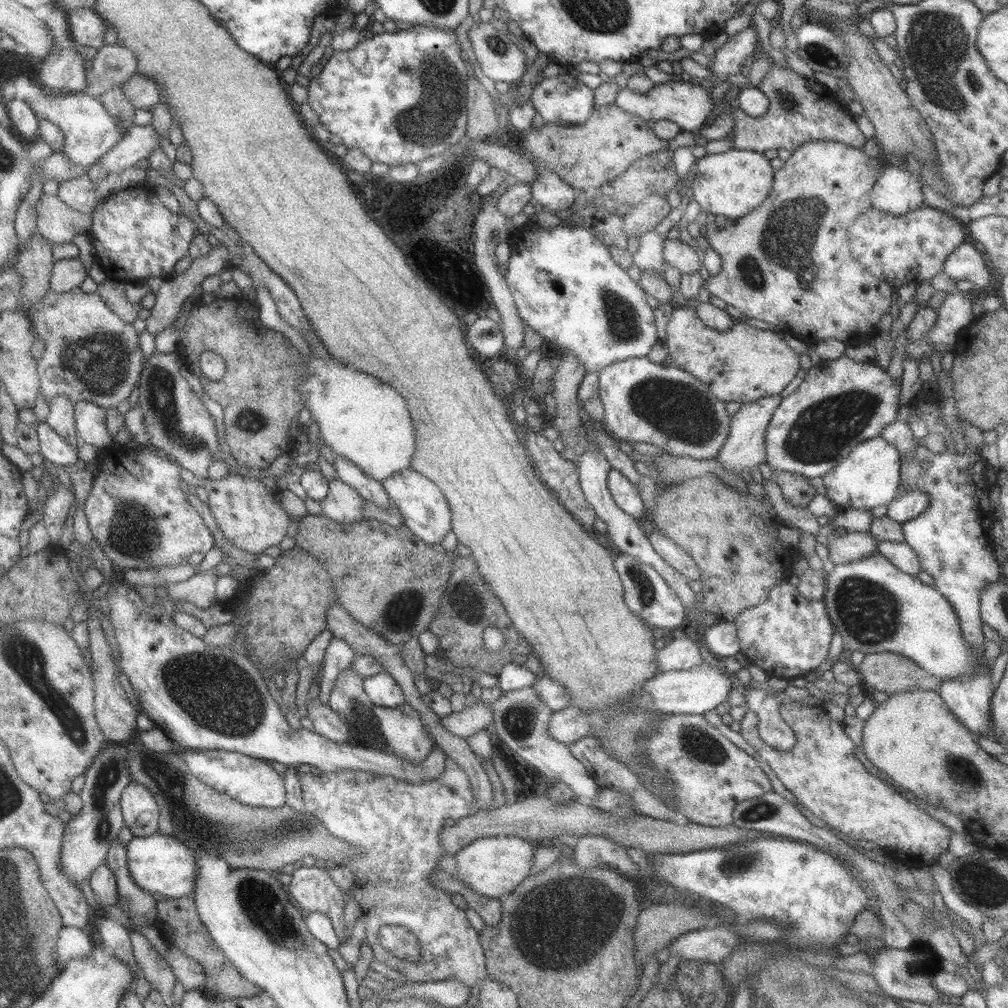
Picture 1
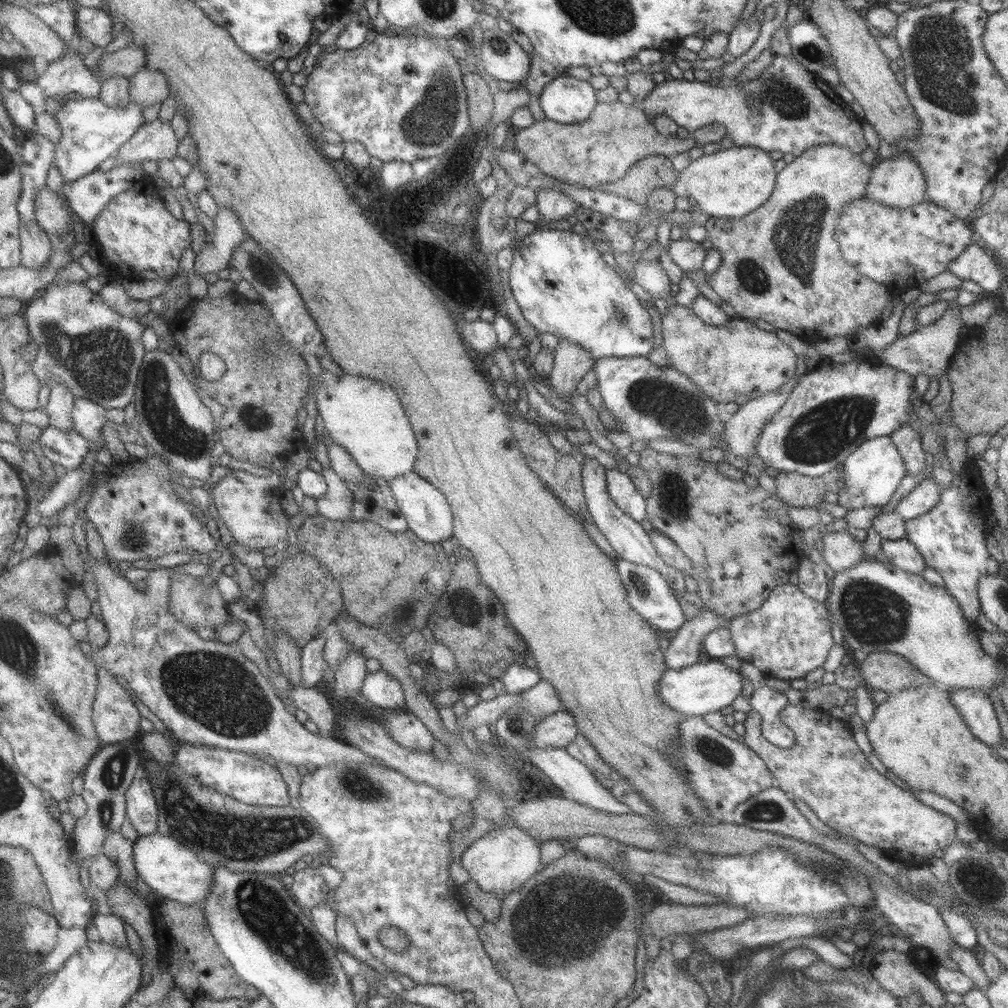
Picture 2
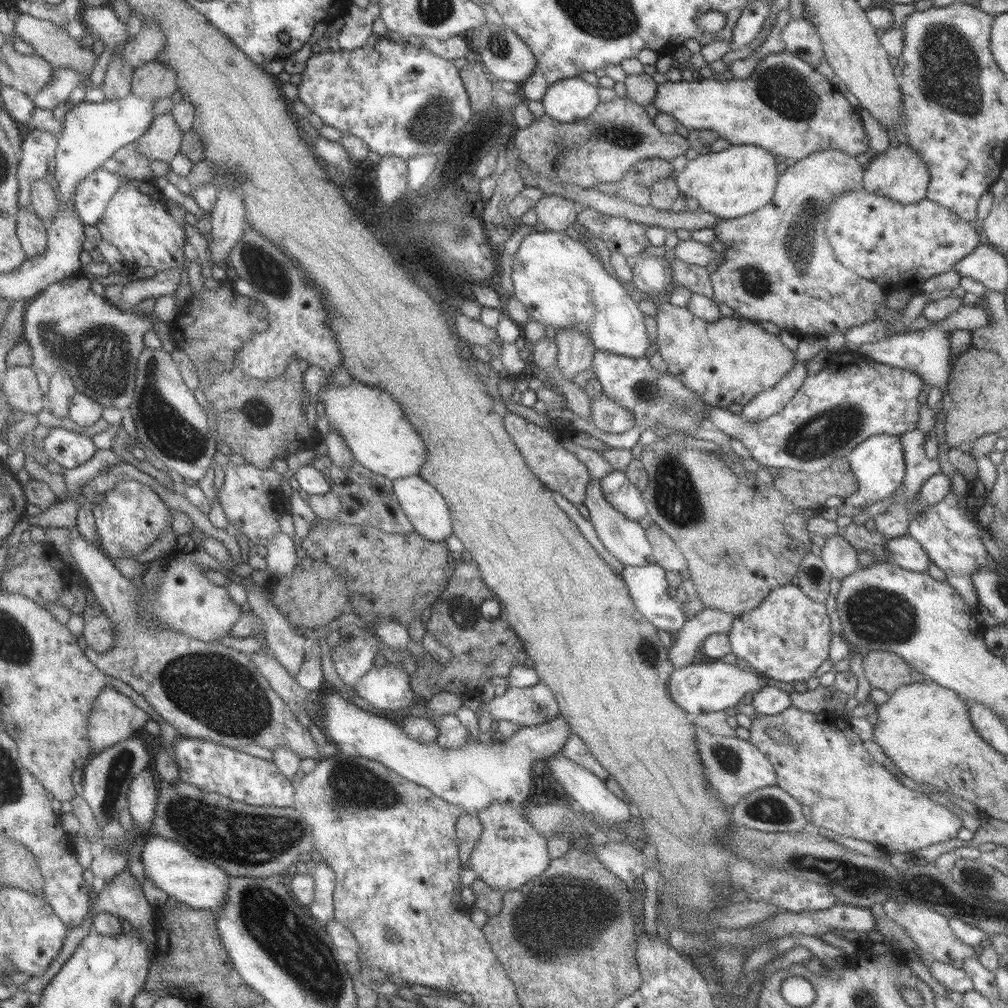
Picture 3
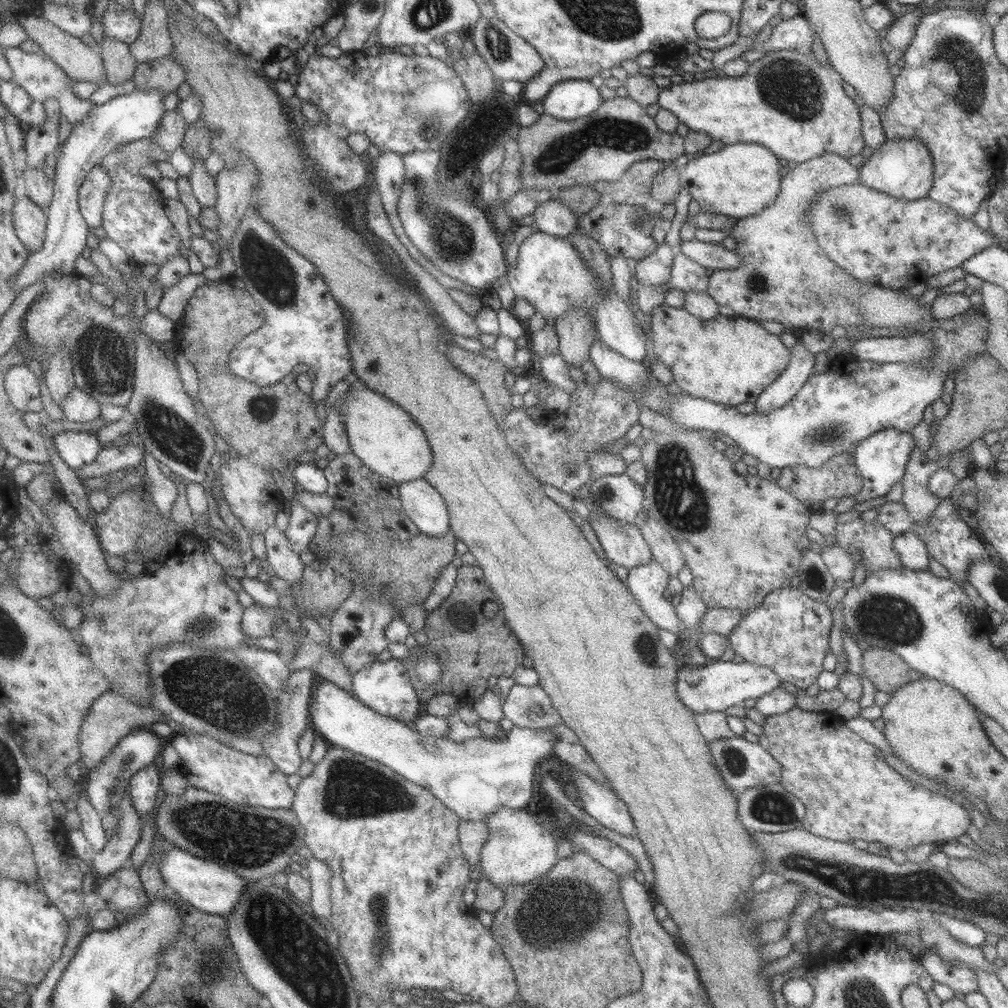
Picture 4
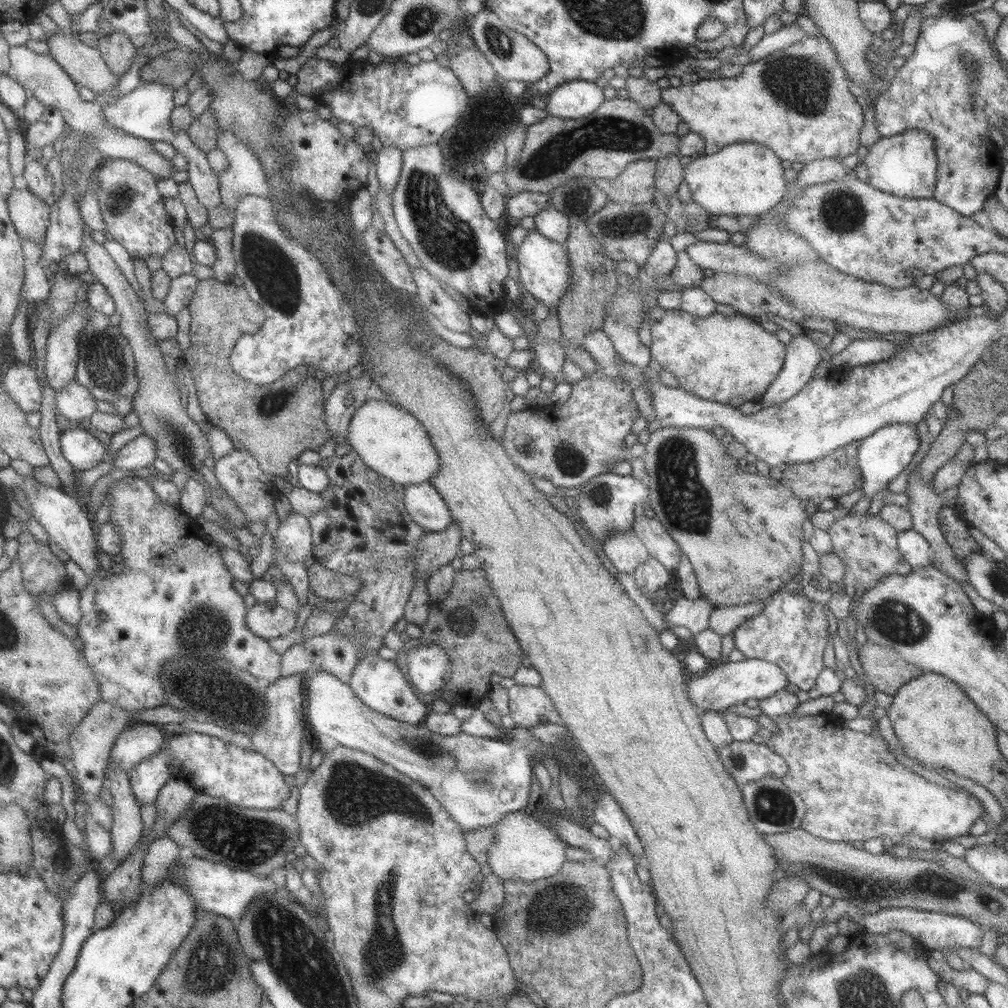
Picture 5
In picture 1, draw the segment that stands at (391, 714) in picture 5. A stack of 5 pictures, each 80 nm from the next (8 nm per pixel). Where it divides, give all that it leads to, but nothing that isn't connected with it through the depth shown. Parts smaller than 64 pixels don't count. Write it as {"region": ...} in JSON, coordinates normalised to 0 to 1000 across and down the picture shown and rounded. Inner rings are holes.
{"region":[[[381,665],[359,674],[359,682],[371,700],[392,702],[402,697],[397,681]]]}

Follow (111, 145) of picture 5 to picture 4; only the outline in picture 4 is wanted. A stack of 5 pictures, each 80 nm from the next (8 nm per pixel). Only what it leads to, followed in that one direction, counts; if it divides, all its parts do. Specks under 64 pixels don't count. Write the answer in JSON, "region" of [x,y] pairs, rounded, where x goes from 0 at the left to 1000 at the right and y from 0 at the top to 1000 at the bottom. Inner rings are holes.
{"region":[[[7,47],[3,51],[5,60],[12,69],[12,80],[17,83],[32,100],[45,101],[47,97],[57,99],[60,113],[66,121],[77,122],[84,117],[85,111],[92,105],[88,99],[77,99],[70,92],[72,81],[65,73],[45,54],[41,52],[25,53],[19,47]]]}

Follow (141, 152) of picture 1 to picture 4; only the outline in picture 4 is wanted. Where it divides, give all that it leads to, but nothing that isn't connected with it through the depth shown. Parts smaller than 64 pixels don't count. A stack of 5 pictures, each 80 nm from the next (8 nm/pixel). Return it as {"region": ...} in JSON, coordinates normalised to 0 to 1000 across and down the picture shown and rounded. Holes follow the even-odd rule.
{"region":[[[175,108],[164,110],[160,114],[157,126],[149,135],[149,139],[169,154],[180,145],[185,127],[186,123],[177,114]]]}

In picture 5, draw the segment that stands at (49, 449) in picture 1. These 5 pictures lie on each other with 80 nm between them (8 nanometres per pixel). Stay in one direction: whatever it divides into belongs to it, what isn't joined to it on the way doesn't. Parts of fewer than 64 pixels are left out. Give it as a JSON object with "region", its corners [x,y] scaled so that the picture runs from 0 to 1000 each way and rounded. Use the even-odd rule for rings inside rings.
{"region":[[[65,426],[58,438],[61,451],[78,468],[95,462],[105,452],[102,440],[92,431],[88,431],[86,426]]]}

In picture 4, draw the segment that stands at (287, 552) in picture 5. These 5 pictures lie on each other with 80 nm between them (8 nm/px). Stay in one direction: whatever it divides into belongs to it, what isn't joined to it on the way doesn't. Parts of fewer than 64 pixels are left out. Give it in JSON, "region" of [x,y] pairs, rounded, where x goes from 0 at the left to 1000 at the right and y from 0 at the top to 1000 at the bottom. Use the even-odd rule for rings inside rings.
{"region":[[[293,494],[288,499],[288,513],[286,521],[281,528],[291,548],[297,550],[299,546],[306,544],[306,540],[310,536],[315,521],[315,513],[307,508],[307,506],[301,506],[299,500]]]}

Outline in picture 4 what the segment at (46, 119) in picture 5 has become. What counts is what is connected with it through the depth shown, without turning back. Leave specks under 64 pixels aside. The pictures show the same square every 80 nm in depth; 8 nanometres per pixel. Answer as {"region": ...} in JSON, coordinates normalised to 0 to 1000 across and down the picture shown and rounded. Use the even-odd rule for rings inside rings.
{"region":[[[47,97],[42,101],[47,114],[47,119],[41,125],[35,125],[23,133],[24,150],[26,153],[25,167],[39,169],[43,165],[43,159],[49,152],[54,152],[59,135],[57,134],[58,119],[60,115],[57,99]]]}

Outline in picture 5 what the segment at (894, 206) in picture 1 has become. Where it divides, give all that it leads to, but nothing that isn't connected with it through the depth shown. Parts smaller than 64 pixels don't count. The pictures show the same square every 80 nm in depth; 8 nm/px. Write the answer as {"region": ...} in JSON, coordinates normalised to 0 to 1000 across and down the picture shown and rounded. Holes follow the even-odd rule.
{"region":[[[897,129],[894,133],[873,136],[847,167],[847,175],[854,181],[880,192],[917,197],[924,196],[929,184],[930,165],[925,137],[915,129]]]}

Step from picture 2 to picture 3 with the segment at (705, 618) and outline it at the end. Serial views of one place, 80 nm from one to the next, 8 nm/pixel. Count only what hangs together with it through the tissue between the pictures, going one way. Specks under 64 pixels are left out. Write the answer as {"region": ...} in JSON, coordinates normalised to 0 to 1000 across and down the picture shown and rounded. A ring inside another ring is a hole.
{"region":[[[698,602],[690,610],[688,610],[685,614],[681,614],[678,621],[668,630],[668,637],[666,637],[666,641],[662,644],[663,655],[668,660],[668,663],[673,664],[678,660],[687,658],[688,653],[689,653],[689,647],[695,645],[696,637],[701,633],[701,630],[707,628],[721,630],[728,613],[729,611],[725,611],[720,607]]]}

